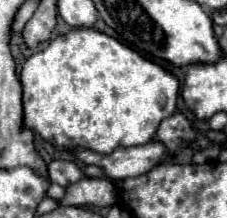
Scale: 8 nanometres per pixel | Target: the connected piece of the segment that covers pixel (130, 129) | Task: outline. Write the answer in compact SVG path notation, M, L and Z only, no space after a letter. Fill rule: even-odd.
M72 29L68 31L66 35L58 35L56 39L52 39L48 43L48 47L40 49L38 53L34 53L24 65L22 65L22 71L20 71L20 85L22 85L22 123L26 129L38 133L44 141L48 141L52 147L60 149L60 151L74 151L76 147L82 147L82 149L90 149L98 155L110 155L110 151L114 151L116 147L132 147L132 145L144 145L148 141L152 141L152 137L156 135L158 131L158 125L162 119L170 117L176 109L176 101L178 101L178 89L180 89L180 83L174 75L170 75L168 71L164 71L160 65L140 57L136 51L132 51L130 47L122 45L120 41L96 31L96 29Z

